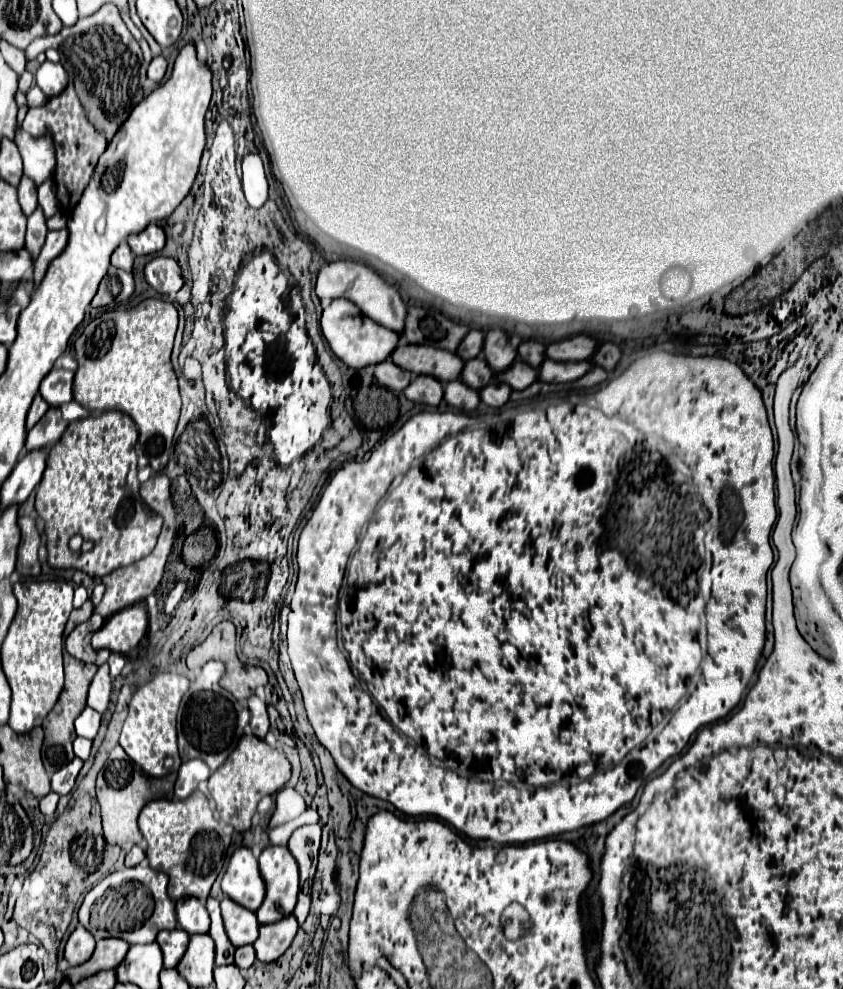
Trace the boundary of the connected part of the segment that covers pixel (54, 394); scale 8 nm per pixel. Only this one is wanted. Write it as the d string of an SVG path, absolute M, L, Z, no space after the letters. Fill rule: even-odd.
M51 370L39 388L39 394L51 408L59 408L67 402L73 400L71 394L71 384L73 384L73 372L71 370Z

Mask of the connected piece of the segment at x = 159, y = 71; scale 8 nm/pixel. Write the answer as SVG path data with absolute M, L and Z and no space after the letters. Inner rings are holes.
M163 56L153 58L153 60L151 60L151 64L149 64L149 70L147 70L149 80L153 80L153 82L157 82L157 84L159 84L159 82L163 80L165 72L167 72L167 62L165 62L165 58L163 58Z

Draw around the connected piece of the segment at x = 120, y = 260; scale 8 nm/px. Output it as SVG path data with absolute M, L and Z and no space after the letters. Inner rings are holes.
M121 242L119 248L113 252L111 264L113 264L115 268L125 270L125 272L131 272L131 270L133 270L133 254L131 254L131 248L129 248L127 242Z

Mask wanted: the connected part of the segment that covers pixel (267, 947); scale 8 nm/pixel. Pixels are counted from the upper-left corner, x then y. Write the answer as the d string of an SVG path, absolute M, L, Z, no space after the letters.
M293 914L285 916L275 924L259 926L259 938L253 944L257 952L257 960L261 962L277 960L291 946L297 930L299 930L299 924Z

